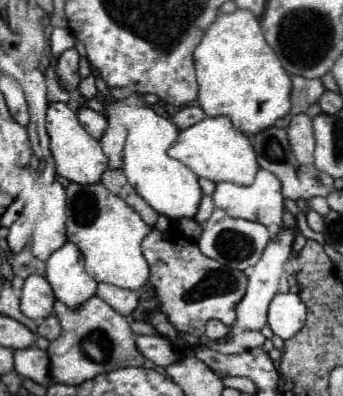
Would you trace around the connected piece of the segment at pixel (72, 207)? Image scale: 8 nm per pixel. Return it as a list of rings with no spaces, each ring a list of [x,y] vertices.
[[[70,183],[66,195],[68,195],[66,203],[68,241],[82,251],[86,273],[98,283],[104,281],[116,287],[140,291],[150,275],[148,263],[140,251],[140,243],[152,231],[152,227],[146,225],[140,219],[140,215],[134,209],[130,209],[122,199],[118,199],[118,195],[106,191],[102,183],[94,185]]]

